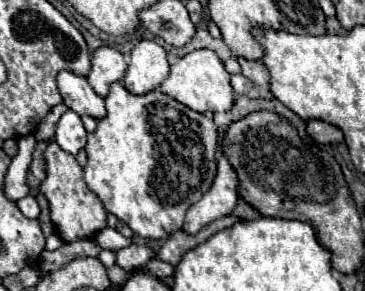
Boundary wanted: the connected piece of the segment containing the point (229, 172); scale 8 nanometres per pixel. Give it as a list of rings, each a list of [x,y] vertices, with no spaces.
[[[221,153],[217,155],[217,175],[211,189],[189,207],[183,231],[189,235],[197,235],[211,221],[225,217],[233,211],[239,199],[239,181],[233,165]]]

